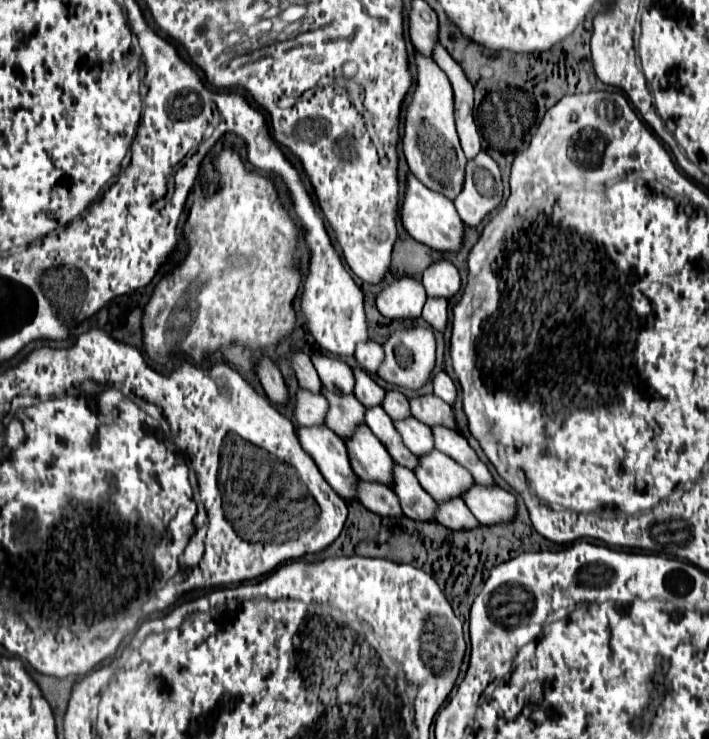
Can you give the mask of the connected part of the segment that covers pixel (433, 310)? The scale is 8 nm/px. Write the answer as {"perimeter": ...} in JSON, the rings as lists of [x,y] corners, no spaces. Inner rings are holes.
{"perimeter":[[[428,298],[422,310],[422,318],[436,330],[444,330],[448,322],[448,302],[444,298]]]}

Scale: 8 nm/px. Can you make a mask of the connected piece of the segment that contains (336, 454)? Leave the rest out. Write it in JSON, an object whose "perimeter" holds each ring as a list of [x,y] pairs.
{"perimeter":[[[324,424],[298,426],[296,434],[300,446],[316,462],[326,482],[342,498],[352,498],[352,486],[348,486],[348,482],[352,482],[352,478],[356,476],[348,466],[348,454],[344,450],[344,442],[340,442],[340,436]]]}

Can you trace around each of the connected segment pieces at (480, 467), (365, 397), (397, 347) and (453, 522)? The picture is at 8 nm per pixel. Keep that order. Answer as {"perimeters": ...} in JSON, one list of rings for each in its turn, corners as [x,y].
{"perimeters":[[[[432,426],[432,436],[434,436],[434,446],[438,450],[444,450],[444,454],[448,454],[450,458],[456,458],[456,462],[460,462],[464,468],[470,470],[470,474],[474,476],[476,482],[480,484],[494,484],[486,464],[482,464],[476,456],[476,452],[468,446],[466,438],[456,432],[456,430],[450,430],[446,426]]],[[[360,366],[354,368],[354,378],[356,378],[354,394],[356,394],[356,398],[360,398],[360,402],[364,406],[378,406],[384,400],[384,388],[378,386],[372,380],[372,376],[368,372],[364,372]]],[[[410,326],[392,332],[384,342],[384,362],[378,368],[378,376],[390,384],[406,386],[412,390],[422,388],[422,384],[430,378],[436,360],[436,338],[432,328],[426,326]]],[[[460,498],[436,502],[436,520],[450,530],[464,530],[478,526],[478,520],[472,516],[468,506]]]]}

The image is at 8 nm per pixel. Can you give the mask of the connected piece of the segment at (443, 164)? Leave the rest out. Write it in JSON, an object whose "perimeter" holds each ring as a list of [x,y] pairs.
{"perimeter":[[[414,50],[414,60],[416,60],[416,76],[414,76],[416,86],[412,100],[406,108],[402,150],[412,174],[416,174],[416,178],[420,178],[424,186],[428,186],[430,190],[438,190],[450,200],[454,200],[454,196],[462,190],[466,156],[460,148],[458,134],[454,128],[452,88],[446,74],[438,68],[438,64],[430,56],[424,56],[422,52]]]}

